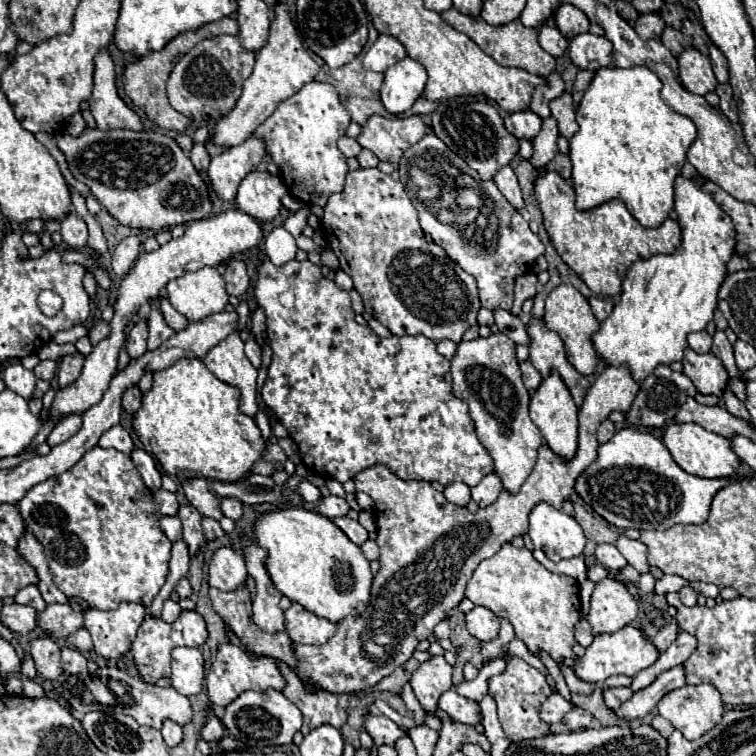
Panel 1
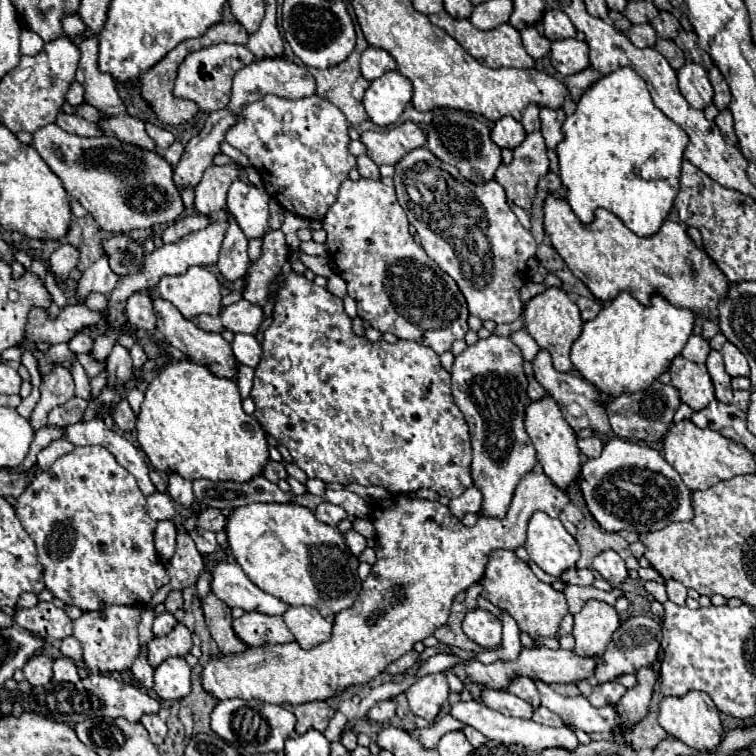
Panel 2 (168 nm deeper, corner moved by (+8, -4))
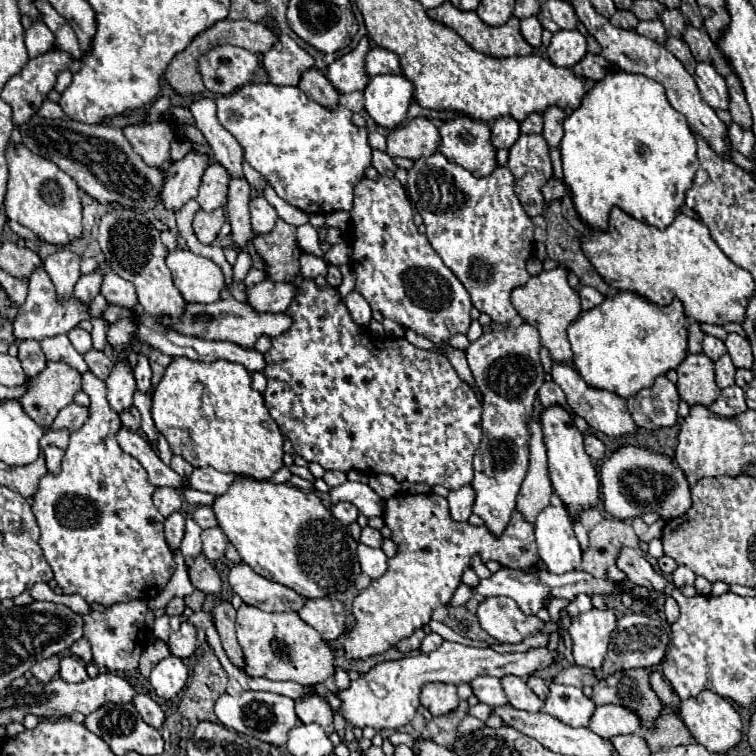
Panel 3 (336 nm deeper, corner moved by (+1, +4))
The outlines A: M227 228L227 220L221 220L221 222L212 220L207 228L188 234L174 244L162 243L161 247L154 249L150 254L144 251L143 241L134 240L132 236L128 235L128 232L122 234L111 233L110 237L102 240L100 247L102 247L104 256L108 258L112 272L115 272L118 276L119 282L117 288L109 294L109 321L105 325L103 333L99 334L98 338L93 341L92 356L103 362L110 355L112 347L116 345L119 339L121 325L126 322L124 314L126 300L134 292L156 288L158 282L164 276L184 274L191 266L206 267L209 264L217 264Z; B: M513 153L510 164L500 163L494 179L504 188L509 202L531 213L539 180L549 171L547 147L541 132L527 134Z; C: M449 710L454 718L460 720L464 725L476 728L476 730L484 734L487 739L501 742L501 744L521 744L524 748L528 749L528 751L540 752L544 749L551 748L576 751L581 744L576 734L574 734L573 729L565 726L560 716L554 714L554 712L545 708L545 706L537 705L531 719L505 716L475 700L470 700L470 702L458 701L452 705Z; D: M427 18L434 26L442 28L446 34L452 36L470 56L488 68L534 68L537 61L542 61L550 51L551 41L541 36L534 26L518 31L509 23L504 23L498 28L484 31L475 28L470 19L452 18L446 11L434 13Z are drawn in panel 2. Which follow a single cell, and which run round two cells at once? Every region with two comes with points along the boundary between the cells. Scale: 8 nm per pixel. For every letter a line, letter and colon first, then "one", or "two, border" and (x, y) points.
A: two, border (147, 254), (137, 272), (124, 275), (119, 279)
B: one
C: two, border (531, 719), (537, 723), (554, 727), (564, 725)
D: two, border (519, 31), (523, 48), (537, 60)

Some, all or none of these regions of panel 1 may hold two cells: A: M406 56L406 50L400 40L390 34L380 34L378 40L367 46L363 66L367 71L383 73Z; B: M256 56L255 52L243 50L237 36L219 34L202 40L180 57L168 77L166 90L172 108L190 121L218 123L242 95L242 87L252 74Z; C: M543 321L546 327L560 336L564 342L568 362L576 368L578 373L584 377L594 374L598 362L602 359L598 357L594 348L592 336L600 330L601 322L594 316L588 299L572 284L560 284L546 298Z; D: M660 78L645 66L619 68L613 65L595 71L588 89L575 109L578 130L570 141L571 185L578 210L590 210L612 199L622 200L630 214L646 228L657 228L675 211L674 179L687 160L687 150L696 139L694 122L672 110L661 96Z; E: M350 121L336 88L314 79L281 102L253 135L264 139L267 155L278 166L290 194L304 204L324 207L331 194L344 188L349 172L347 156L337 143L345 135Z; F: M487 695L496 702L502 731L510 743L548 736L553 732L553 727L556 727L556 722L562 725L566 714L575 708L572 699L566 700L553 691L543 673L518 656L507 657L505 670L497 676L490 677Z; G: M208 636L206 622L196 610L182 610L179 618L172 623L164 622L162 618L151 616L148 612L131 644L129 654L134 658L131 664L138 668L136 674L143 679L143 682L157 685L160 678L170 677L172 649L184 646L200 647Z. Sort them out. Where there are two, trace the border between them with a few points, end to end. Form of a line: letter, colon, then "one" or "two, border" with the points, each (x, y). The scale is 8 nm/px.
A: one
B: one
C: one
D: one
E: one
F: two, border (553, 691), (539, 708), (539, 716), (552, 727)
G: one

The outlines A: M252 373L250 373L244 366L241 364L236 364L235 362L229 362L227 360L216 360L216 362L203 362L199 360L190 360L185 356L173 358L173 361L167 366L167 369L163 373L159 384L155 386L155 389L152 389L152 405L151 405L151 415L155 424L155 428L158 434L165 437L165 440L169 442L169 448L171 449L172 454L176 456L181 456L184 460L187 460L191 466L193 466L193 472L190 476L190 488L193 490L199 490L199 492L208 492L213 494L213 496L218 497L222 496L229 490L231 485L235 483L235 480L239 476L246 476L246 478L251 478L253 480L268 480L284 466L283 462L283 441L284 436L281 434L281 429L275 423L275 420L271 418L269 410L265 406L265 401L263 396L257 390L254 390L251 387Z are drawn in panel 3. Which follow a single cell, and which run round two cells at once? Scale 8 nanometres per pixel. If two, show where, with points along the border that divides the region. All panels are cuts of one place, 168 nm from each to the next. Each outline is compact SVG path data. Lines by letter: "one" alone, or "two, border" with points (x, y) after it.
A: two, border (194, 468), (210, 466), (223, 472), (235, 473), (238, 476)

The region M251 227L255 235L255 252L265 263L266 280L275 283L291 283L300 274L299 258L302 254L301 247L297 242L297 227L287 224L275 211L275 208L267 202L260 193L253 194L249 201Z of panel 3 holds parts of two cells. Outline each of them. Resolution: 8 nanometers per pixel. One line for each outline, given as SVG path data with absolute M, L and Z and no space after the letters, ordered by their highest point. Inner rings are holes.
M260 193L253 194L249 201L251 227L254 235L268 234L277 223L280 217L275 208L267 202L267 199Z
M279 217L271 232L255 236L255 252L265 263L266 280L291 283L300 274L302 251L296 230L297 227Z

